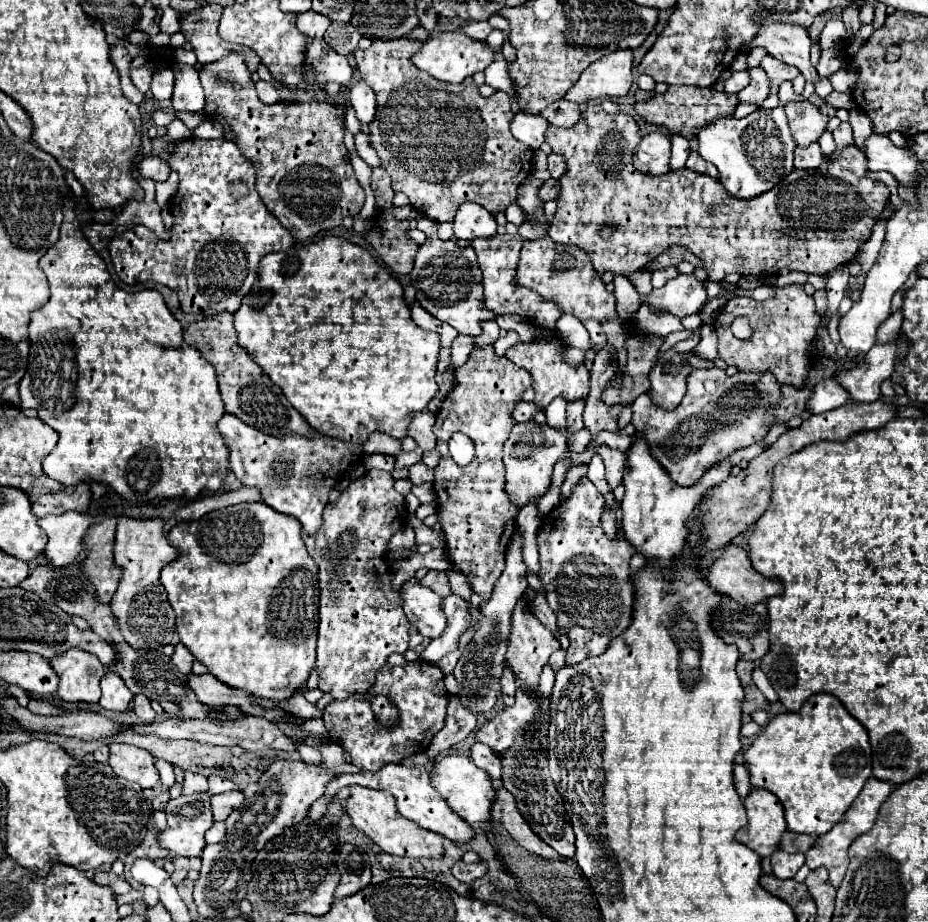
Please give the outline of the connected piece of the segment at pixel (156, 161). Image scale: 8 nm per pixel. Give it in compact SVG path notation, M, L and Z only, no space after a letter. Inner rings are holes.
M147 155L147 157L143 157L143 159L139 161L137 169L139 169L139 173L141 173L143 177L149 177L149 179L153 179L153 181L165 181L165 179L169 177L169 173L171 173L167 161L161 159L161 157L157 157L157 155Z

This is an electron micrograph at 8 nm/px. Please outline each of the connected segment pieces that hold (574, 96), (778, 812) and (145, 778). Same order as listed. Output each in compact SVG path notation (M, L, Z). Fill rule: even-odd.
M617 49L605 59L597 59L589 69L581 73L577 83L567 91L565 99L577 105L605 99L605 97L623 97L629 93L633 75L631 75L631 49Z
M753 789L743 805L747 809L747 827L739 829L735 839L761 857L769 857L779 849L779 841L787 823L783 819L783 807L779 799L765 789Z
M111 743L109 749L109 765L115 771L115 775L127 781L135 781L141 787L159 785L159 771L155 769L153 755L149 751L125 743Z

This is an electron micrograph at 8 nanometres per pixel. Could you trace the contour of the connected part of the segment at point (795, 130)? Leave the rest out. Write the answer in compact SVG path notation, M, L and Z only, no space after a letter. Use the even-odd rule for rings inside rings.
M809 101L787 103L787 105L785 105L785 113L787 113L787 117L789 117L791 135L793 135L795 143L801 145L801 147L817 141L819 135L827 129L829 117L823 115L823 113L819 111L819 107L815 107L815 105L809 103Z

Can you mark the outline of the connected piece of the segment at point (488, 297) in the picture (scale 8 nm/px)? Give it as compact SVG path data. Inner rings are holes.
M493 235L493 239L473 239L469 243L465 243L465 241L457 241L457 243L463 247L465 245L473 247L477 251L477 261L481 263L483 285L485 285L485 307L489 307L489 311L493 311L495 315L517 313L517 315L525 317L527 321L535 321L533 325L537 325L537 327L555 331L555 323L561 317L561 311L557 309L557 305L553 301L539 297L535 291L513 285L515 269L519 263L519 251L523 245L521 235Z

